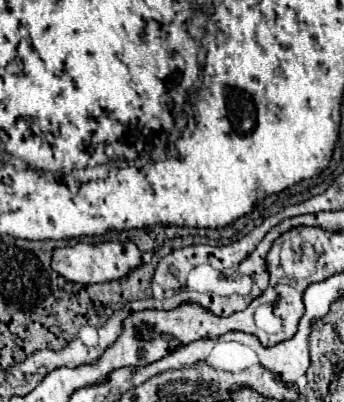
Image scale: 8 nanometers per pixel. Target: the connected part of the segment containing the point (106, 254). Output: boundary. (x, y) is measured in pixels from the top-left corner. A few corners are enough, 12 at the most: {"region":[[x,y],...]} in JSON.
{"region":[[132,242],[54,248],[52,268],[80,284],[122,278],[142,260]]}

